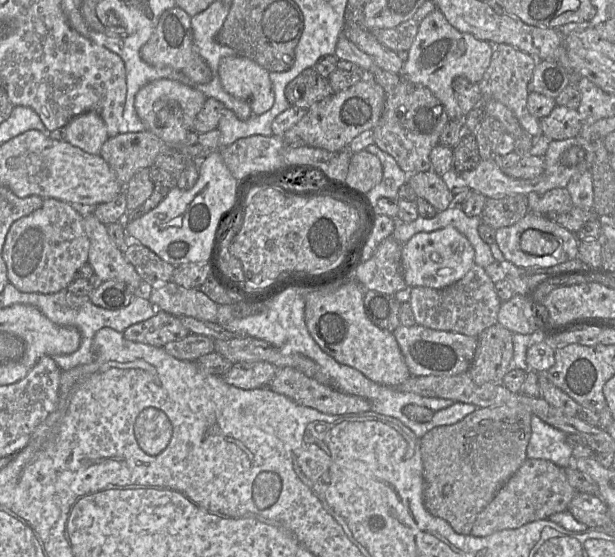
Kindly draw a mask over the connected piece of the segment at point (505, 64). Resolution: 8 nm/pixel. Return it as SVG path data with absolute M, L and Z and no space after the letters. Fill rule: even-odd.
M509 44L494 45L491 63L482 80L478 83L483 100L496 100L507 106L515 115L522 129L533 138L542 134L540 120L530 114L527 99L537 59Z

